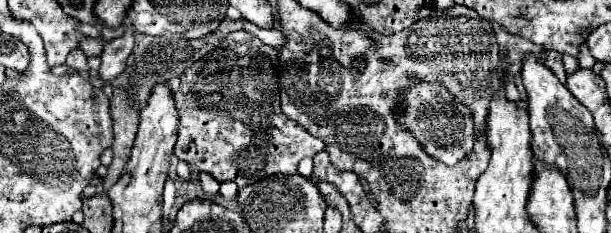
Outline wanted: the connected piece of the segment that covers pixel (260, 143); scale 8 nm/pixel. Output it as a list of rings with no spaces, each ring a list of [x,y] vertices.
[[[237,30],[231,32],[213,52],[195,62],[181,76],[181,86],[175,92],[175,106],[179,112],[179,134],[175,156],[193,164],[197,170],[211,174],[217,182],[233,180],[237,186],[257,182],[273,174],[295,174],[297,164],[305,156],[315,156],[325,144],[303,130],[295,120],[283,116],[279,108],[279,58],[277,48],[263,44],[257,36]]]

